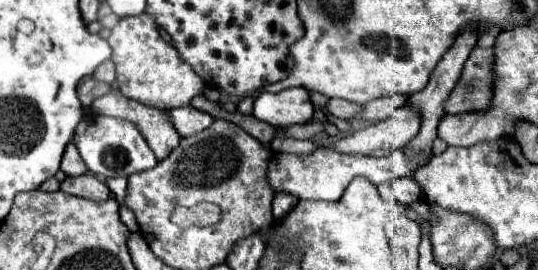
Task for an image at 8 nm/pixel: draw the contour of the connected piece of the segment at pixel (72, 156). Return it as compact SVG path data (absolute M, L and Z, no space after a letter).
M70 143L64 151L64 157L62 157L62 167L60 167L66 175L70 177L78 177L78 175L84 175L88 171L88 167L84 165L78 149L74 147L74 143Z

